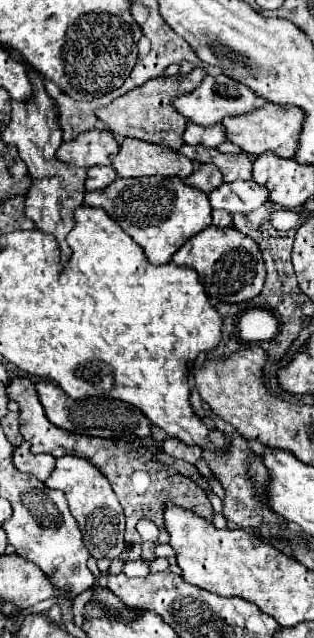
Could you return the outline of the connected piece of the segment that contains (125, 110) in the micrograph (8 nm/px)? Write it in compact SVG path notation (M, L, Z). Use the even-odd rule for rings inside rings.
M194 68L190 74L174 74L174 76L160 76L160 78L152 78L152 82L146 82L144 86L138 86L136 90L130 90L128 94L116 98L114 102L110 102L108 106L102 106L96 110L96 116L106 124L106 128L118 136L132 136L138 140L146 140L152 144L160 144L160 146L168 146L178 150L184 140L184 126L188 124L188 120L172 106L172 102L192 90L196 90L196 86L200 86L200 82L204 80L208 72L204 68Z

